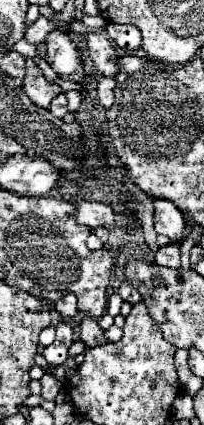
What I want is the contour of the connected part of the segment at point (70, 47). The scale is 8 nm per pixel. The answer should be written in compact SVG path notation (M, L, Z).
M52 31L46 37L46 61L62 79L70 79L78 83L80 93L86 91L86 87L82 87L86 75L82 57L76 43L70 39L67 32Z

